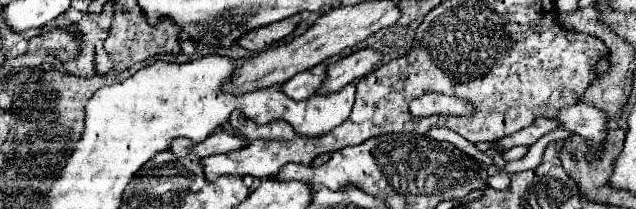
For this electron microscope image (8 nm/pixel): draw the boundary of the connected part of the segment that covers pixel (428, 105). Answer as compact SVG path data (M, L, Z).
M425 93L419 99L411 101L409 111L413 117L429 117L429 115L437 115L437 113L459 115L459 113L467 113L469 105L455 97L445 97L439 93Z

